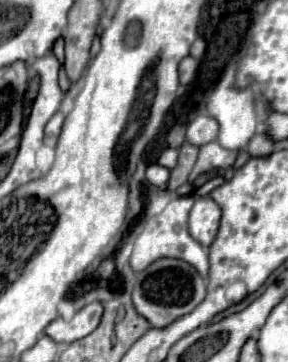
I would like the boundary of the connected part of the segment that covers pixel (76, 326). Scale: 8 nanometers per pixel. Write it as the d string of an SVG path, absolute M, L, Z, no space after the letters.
M91 302L85 308L81 308L71 320L63 320L63 318L53 320L45 328L45 334L55 342L75 342L97 328L101 314L103 314L101 302Z

